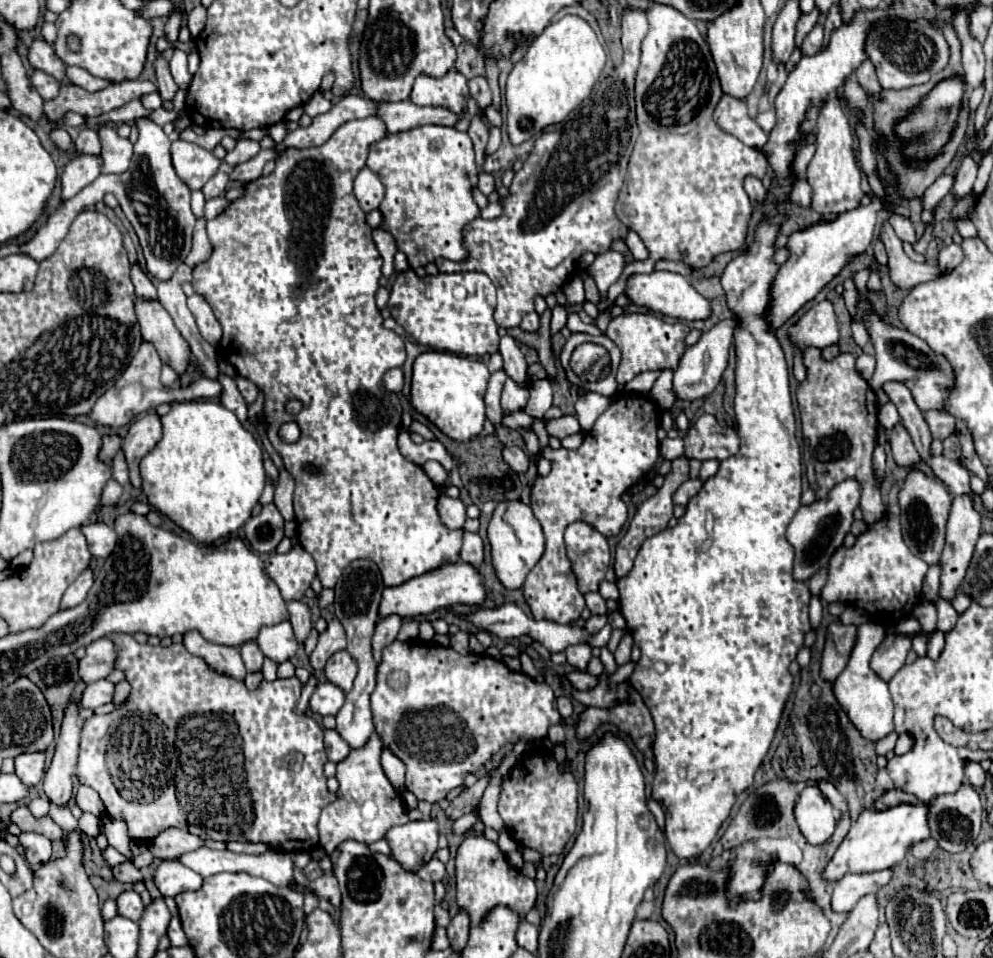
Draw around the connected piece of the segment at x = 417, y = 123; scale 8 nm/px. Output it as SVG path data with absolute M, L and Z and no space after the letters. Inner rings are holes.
M411 101L401 103L381 103L377 107L377 117L385 123L387 133L411 131L423 125L455 125L463 115L449 113L449 109L441 107L419 107Z

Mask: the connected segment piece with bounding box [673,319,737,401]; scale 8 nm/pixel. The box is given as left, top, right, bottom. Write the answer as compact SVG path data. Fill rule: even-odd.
M735 319L719 321L713 329L705 331L693 347L685 349L685 353L681 355L679 365L675 369L675 377L673 377L673 389L679 399L685 399L685 401L701 399L717 387L717 383L721 381L721 375L727 367L727 357L729 357L729 347L733 343L733 329L735 327L737 327Z

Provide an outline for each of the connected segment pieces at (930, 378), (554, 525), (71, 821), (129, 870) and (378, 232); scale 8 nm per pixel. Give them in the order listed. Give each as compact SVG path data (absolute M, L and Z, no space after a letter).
M861 299L859 315L863 317L869 329L869 337L875 347L875 359L877 359L875 375L879 375L877 383L883 385L885 381L901 381L911 389L911 394L922 412L945 411L945 405L949 401L949 391L955 387L955 377L949 361L943 355L935 353L923 339L915 337L907 329L897 329L893 325L883 323L877 315L871 313L871 307L865 299Z
M619 393L619 395L611 397L611 403L605 409L605 413L599 417L599 421L595 421L593 429L589 433L585 433L579 449L567 451L567 449L561 447L561 449L553 451L553 449L547 447L543 451L543 457L547 457L551 461L551 473L547 477L537 477L535 479L533 489L531 489L531 509L533 509L535 517L539 519L539 523L543 527L543 533L545 533L545 553L539 559L539 563L531 569L531 573L527 575L525 585L523 585L525 601L527 601L531 613L537 621L549 619L549 621L567 625L567 623L573 623L575 619L579 619L581 611L585 609L585 599L583 599L583 595L577 587L577 577L573 573L571 559L567 557L563 533L565 533L567 525L571 525L575 521L585 521L605 537L619 535L619 531L623 529L623 525L627 521L627 505L623 503L621 495L629 487L639 483L651 471L653 463L659 459L657 427L659 427L657 405L649 397Z
M51 805L49 817L51 817L63 831L79 831L79 821L71 815L69 809L57 809L55 805Z
M131 861L121 863L121 865L115 865L111 869L113 869L115 879L121 881L121 883L139 883L139 881L143 881L143 873Z
M383 227L373 229L373 241L375 241L375 245L377 245L377 249L379 249L381 257L383 257L383 275L389 277L395 271L393 255L397 251L397 243L395 243L393 235L387 229L383 229Z

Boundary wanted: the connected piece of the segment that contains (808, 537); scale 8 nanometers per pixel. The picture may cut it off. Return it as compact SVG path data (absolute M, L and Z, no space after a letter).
M845 479L837 483L825 499L815 501L797 511L791 525L787 527L787 541L795 549L793 573L799 581L809 581L817 573L817 569L825 567L829 557L843 545L843 539L849 533L853 521L853 511L859 505L859 501L861 501L861 483L855 479Z

